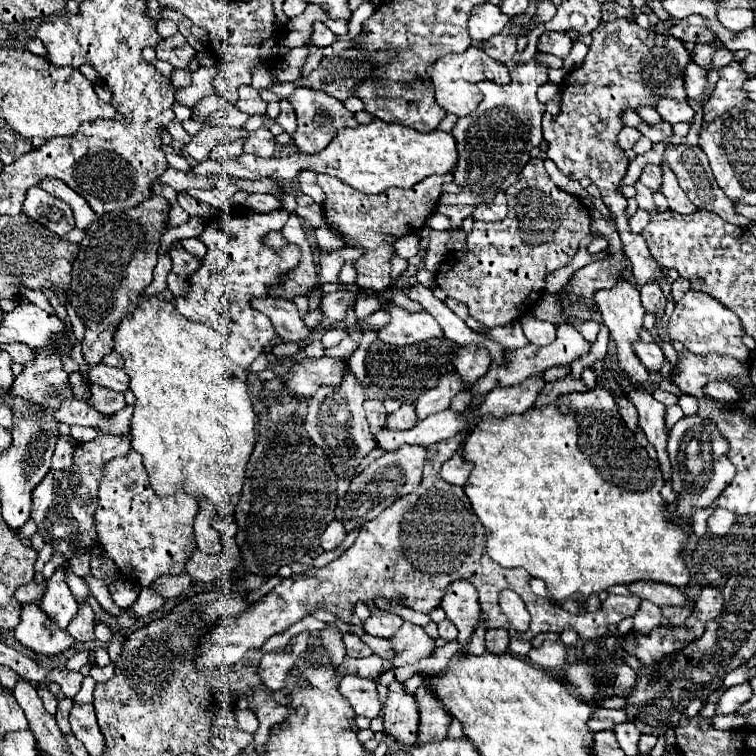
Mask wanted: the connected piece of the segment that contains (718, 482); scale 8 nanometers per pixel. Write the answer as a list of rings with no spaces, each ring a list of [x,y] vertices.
[[[699,415],[683,417],[675,423],[669,433],[667,443],[669,461],[673,467],[671,473],[671,487],[677,493],[677,501],[673,503],[673,517],[675,521],[693,523],[693,513],[697,509],[711,507],[713,501],[723,493],[723,489],[731,483],[735,475],[735,467],[725,459],[725,439],[717,435],[717,427],[709,421],[701,419]]]

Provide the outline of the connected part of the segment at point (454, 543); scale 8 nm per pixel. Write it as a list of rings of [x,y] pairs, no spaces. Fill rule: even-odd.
[[[465,431],[457,433],[455,437],[451,439],[445,439],[445,441],[439,441],[439,443],[433,443],[433,445],[427,445],[427,451],[429,451],[429,465],[425,465],[423,469],[423,481],[417,489],[417,495],[405,495],[401,499],[397,499],[391,507],[387,507],[381,515],[377,515],[373,521],[365,523],[355,539],[355,543],[335,561],[327,563],[325,567],[311,567],[309,571],[305,573],[293,573],[291,577],[283,579],[271,593],[267,593],[265,597],[261,597],[253,607],[249,607],[249,611],[243,611],[241,615],[227,615],[227,619],[221,619],[221,623],[217,623],[207,635],[205,639],[201,639],[199,643],[199,655],[195,659],[195,667],[197,669],[211,669],[211,667],[229,667],[229,665],[235,665],[239,661],[243,661],[245,653],[249,649],[259,649],[269,637],[273,637],[275,633],[281,633],[285,631],[289,625],[297,623],[299,619],[305,617],[305,611],[317,611],[317,609],[327,609],[331,613],[335,613],[341,621],[349,623],[351,619],[351,613],[355,609],[355,603],[363,601],[363,603],[369,603],[373,601],[375,595],[383,595],[387,599],[395,599],[399,603],[403,603],[405,607],[411,607],[415,611],[421,611],[421,613],[429,613],[433,611],[435,607],[439,607],[439,601],[441,601],[441,595],[445,595],[445,587],[449,587],[449,583],[453,579],[469,579],[477,591],[479,591],[479,603],[481,603],[481,609],[483,613],[487,615],[487,627],[507,627],[511,631],[511,635],[517,635],[521,639],[533,639],[535,635],[539,633],[549,633],[549,631],[565,631],[569,627],[575,627],[581,635],[583,641],[593,641],[601,635],[605,635],[605,625],[607,623],[619,623],[623,617],[633,617],[635,611],[639,609],[641,605],[641,599],[637,595],[607,595],[607,599],[601,603],[601,609],[599,613],[593,613],[597,617],[597,633],[591,633],[591,629],[587,629],[587,621],[585,617],[589,615],[573,615],[569,611],[565,611],[561,605],[549,601],[549,599],[543,599],[543,597],[537,597],[531,587],[529,587],[529,581],[531,581],[531,575],[525,571],[525,569],[517,569],[517,573],[513,569],[503,569],[501,565],[497,565],[495,561],[489,559],[487,551],[485,551],[485,531],[481,527],[481,521],[477,519],[477,515],[473,515],[473,509],[471,509],[471,503],[467,499],[467,495],[463,493],[463,487],[453,487],[453,485],[447,485],[441,477],[439,477],[439,469],[441,465],[447,461],[447,451],[457,451],[459,445],[463,443],[465,439]],[[503,589],[513,589],[527,605],[529,613],[531,613],[531,625],[529,629],[525,631],[525,635],[519,635],[519,631],[515,631],[509,621],[505,619],[505,615],[501,613],[499,609],[499,603],[497,603],[497,597]]]

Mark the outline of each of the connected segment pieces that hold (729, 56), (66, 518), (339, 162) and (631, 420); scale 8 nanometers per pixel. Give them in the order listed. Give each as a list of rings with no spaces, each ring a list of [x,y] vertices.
[[[719,47],[719,49],[713,53],[713,59],[711,59],[709,69],[721,69],[721,67],[725,67],[725,65],[731,63],[731,61],[733,61],[733,53],[727,51],[725,47]]]
[[[99,435],[93,441],[75,447],[73,465],[69,469],[49,471],[49,475],[45,475],[45,479],[33,489],[31,517],[37,523],[37,531],[47,543],[55,547],[55,551],[61,551],[67,559],[75,557],[77,551],[97,543],[97,529],[93,523],[93,511],[97,507],[97,479],[101,479],[107,459],[121,457],[129,449],[129,439]]]
[[[373,119],[367,125],[357,125],[353,129],[341,129],[339,135],[331,139],[331,143],[315,155],[307,153],[293,153],[283,159],[263,159],[259,155],[241,155],[241,159],[231,161],[227,165],[219,165],[213,161],[199,163],[193,171],[197,175],[209,173],[227,173],[235,179],[261,179],[271,177],[275,181],[291,181],[299,175],[299,171],[315,171],[339,177],[341,181],[349,183],[353,189],[363,193],[383,193],[389,187],[413,187],[421,179],[429,175],[443,175],[451,167],[457,165],[457,147],[451,133],[433,131],[433,133],[419,133],[411,127],[399,123],[385,123],[381,119]]]
[[[619,397],[617,399],[617,405],[619,405],[619,413],[621,413],[621,417],[623,417],[623,421],[627,423],[627,427],[631,429],[631,431],[635,431],[637,429],[637,409],[629,403],[629,399],[625,399],[625,397]]]

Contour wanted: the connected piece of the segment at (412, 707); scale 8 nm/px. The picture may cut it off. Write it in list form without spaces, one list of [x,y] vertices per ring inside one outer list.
[[[391,683],[389,685],[389,695],[383,707],[383,731],[387,737],[395,739],[397,743],[403,745],[413,745],[417,741],[417,703],[413,703],[413,695],[405,695],[401,683]]]

